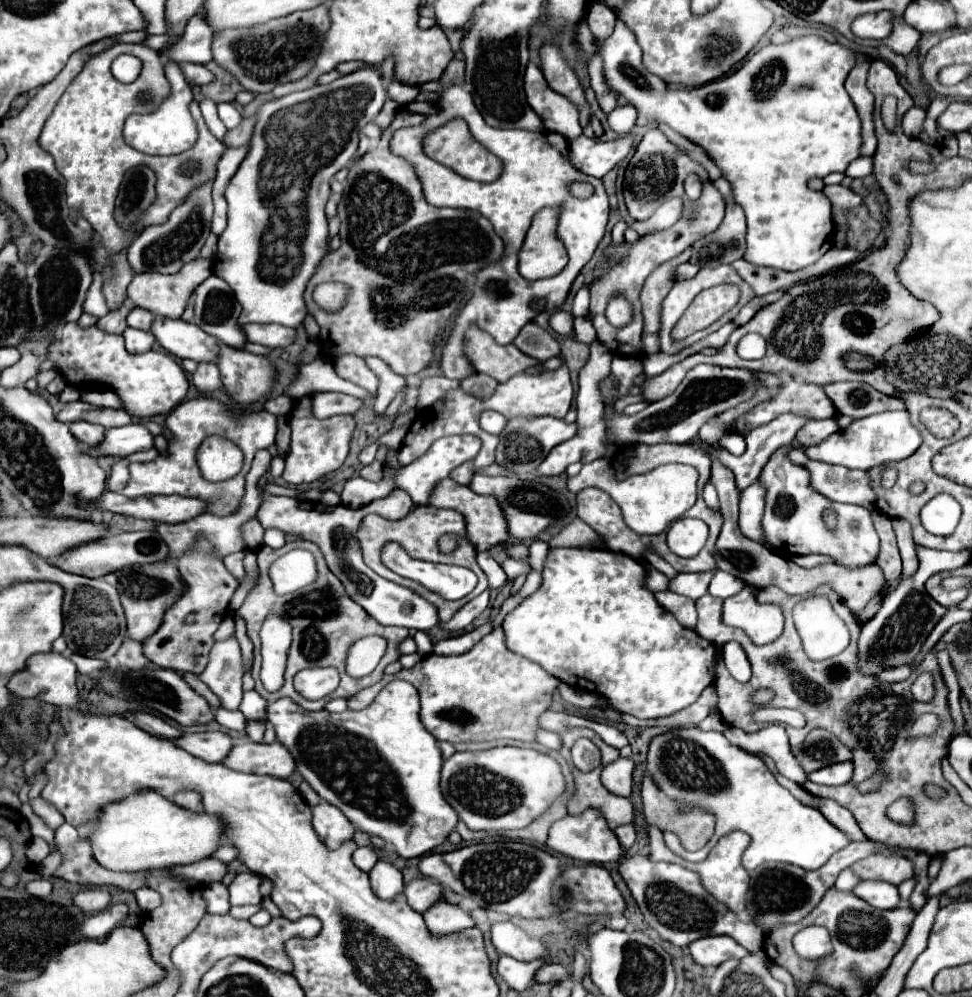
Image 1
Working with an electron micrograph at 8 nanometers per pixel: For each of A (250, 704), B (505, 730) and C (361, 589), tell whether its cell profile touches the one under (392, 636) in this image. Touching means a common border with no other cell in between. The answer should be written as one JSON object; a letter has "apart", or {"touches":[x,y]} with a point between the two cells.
{"A":{"touches":[261,695]},"B":{"touches":[360,690]},"C":{"touches":[345,589]}}

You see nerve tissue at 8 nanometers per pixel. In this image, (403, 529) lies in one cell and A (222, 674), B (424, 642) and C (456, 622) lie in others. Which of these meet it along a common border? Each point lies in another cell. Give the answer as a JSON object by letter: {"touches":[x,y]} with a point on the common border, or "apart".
{"A":"apart","B":"apart","C":{"touches":[464,604]}}

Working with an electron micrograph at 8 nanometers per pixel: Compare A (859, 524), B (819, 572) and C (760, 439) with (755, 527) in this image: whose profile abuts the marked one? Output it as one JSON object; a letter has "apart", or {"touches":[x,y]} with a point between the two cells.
{"A":{"touches":[763,514]},"B":{"touches":[741,530]},"C":{"touches":[748,486]}}

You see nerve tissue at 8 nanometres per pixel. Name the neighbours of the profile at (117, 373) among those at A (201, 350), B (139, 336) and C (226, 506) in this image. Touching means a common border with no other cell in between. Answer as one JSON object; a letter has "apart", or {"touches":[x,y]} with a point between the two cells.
{"A":{"touches":[173,356]},"B":{"touches":[128,351]},"C":{"touches":[175,407]}}

